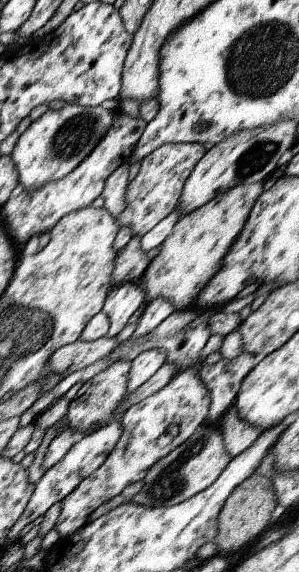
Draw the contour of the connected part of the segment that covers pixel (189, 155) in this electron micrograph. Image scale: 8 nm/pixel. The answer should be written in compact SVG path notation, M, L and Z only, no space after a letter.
M166 143L159 146L157 150L153 150L147 158L141 160L139 174L127 186L125 196L127 206L125 206L123 214L117 218L116 225L120 228L129 226L133 230L133 236L141 239L145 233L157 226L161 220L176 209L187 178L205 157L205 154L204 146L199 143Z

